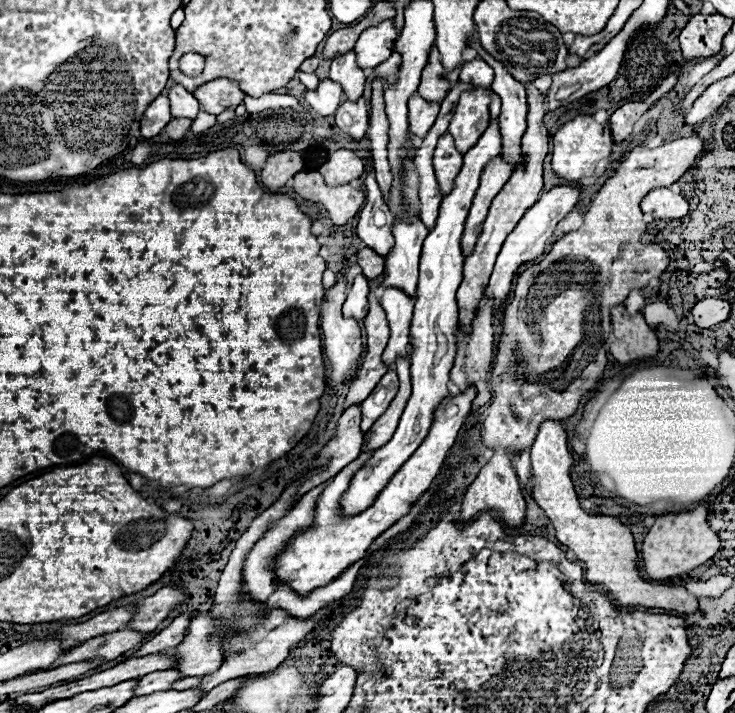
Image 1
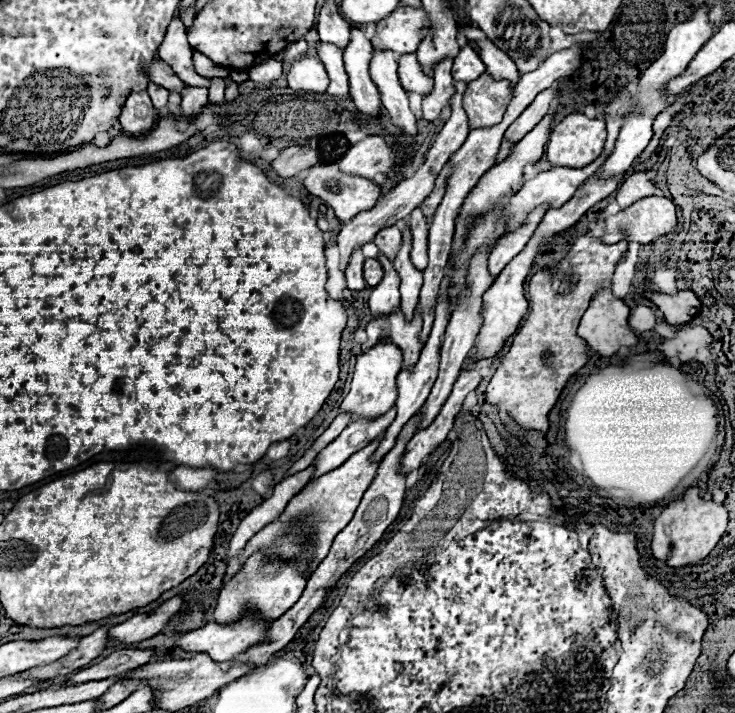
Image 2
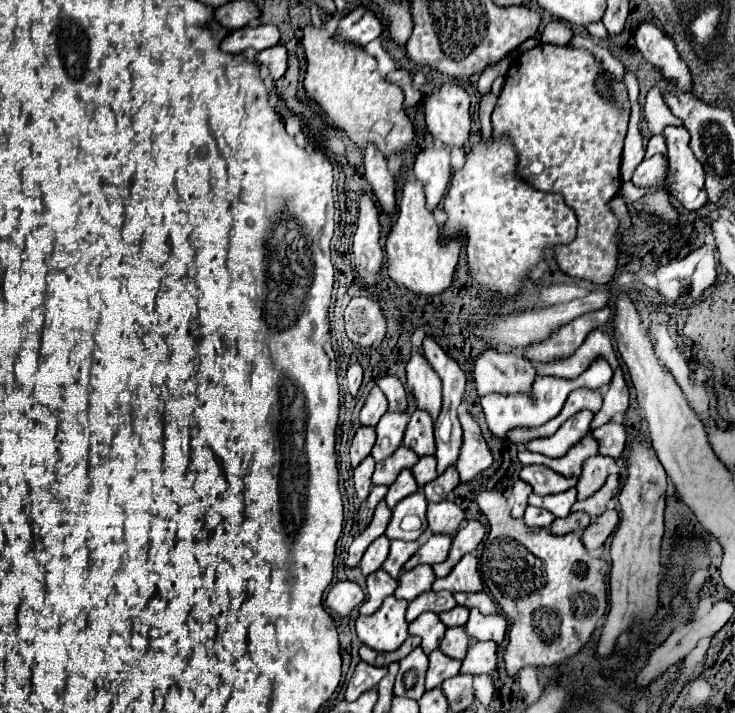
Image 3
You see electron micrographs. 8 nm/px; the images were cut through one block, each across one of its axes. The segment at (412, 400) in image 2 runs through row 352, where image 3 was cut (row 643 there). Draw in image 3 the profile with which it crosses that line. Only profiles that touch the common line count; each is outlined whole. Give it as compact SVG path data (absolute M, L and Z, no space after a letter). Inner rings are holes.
M432 612L422 614L420 618L408 624L408 634L422 638L420 648L424 650L424 654L430 654L432 650L438 648L444 632L446 632L446 626L440 622L438 614L432 614Z

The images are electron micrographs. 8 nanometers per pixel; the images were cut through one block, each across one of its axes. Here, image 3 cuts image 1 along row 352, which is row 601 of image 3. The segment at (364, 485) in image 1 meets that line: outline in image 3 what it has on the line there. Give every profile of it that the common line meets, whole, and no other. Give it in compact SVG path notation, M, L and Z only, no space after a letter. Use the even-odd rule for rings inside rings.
M424 592L418 598L414 598L408 606L406 612L406 620L412 622L414 618L418 618L422 612L444 612L444 610L452 610L456 606L456 600L452 596L452 592Z

